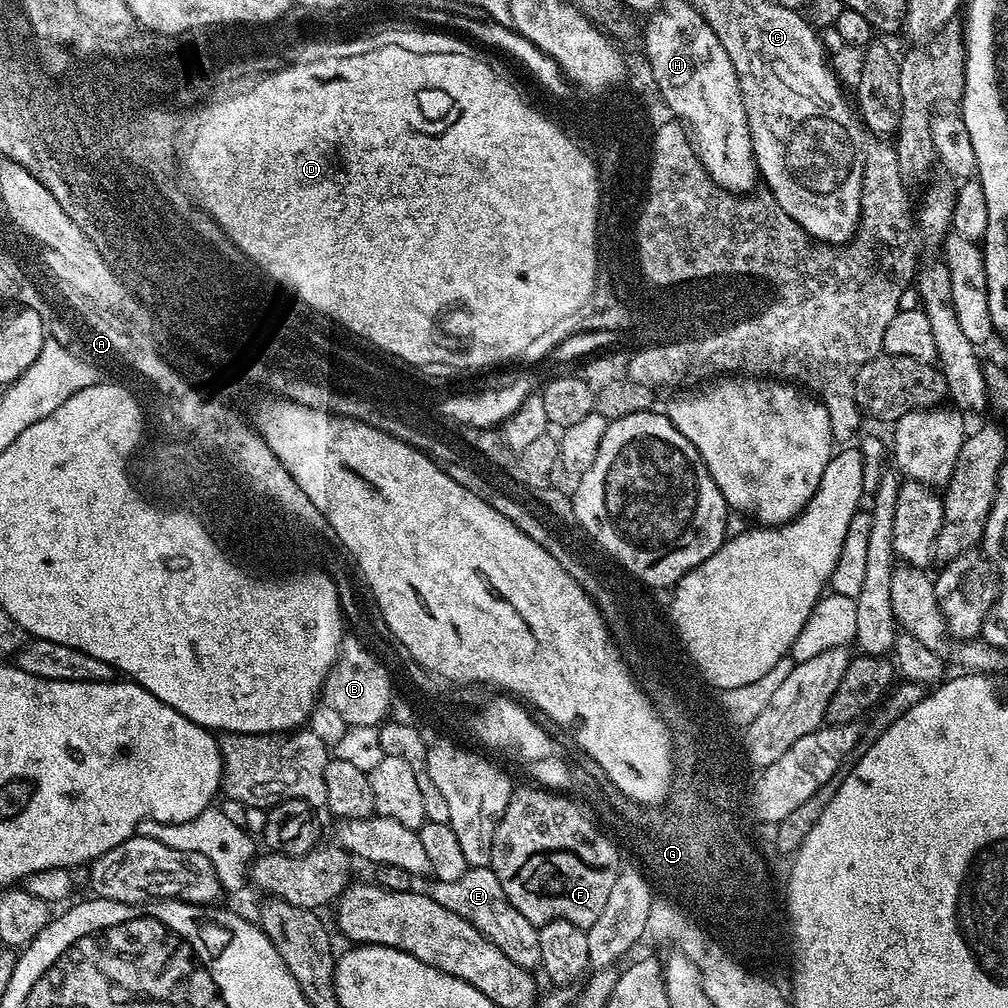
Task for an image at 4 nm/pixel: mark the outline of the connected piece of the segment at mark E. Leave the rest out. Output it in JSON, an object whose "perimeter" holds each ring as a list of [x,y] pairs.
{"perimeter":[[[468,867],[466,874],[462,874],[462,878],[458,878],[454,882],[436,880],[433,885],[433,888],[430,888],[430,895],[434,898],[434,902],[438,902],[438,906],[446,906],[446,910],[454,910],[454,914],[458,914],[458,918],[466,918],[466,922],[470,922],[470,926],[474,926],[490,942],[494,942],[498,946],[498,950],[502,950],[502,954],[506,954],[506,958],[510,958],[510,962],[529,970],[540,968],[540,947],[538,946],[540,934],[537,925],[531,924],[526,918],[522,918],[522,914],[518,914],[518,910],[514,910],[510,898],[506,898],[506,890],[502,890],[502,882],[498,882],[496,871],[492,867]]]}

